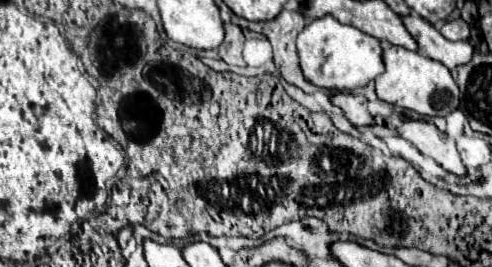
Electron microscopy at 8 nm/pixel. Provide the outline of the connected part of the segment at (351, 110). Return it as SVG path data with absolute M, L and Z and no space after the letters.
M335 93L335 95L331 95L331 103L335 107L339 107L355 127L363 127L363 125L371 125L373 123L371 113L367 111L367 99L363 95Z

